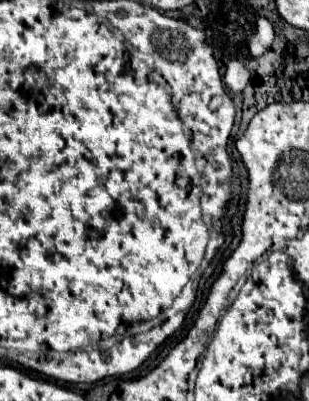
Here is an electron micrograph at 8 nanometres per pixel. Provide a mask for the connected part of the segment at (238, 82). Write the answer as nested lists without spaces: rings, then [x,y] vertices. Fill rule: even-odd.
[[[238,60],[228,62],[226,66],[226,74],[224,74],[224,84],[228,88],[228,92],[232,94],[240,94],[244,90],[244,86],[250,80],[250,72],[244,68],[244,64],[240,64]]]

